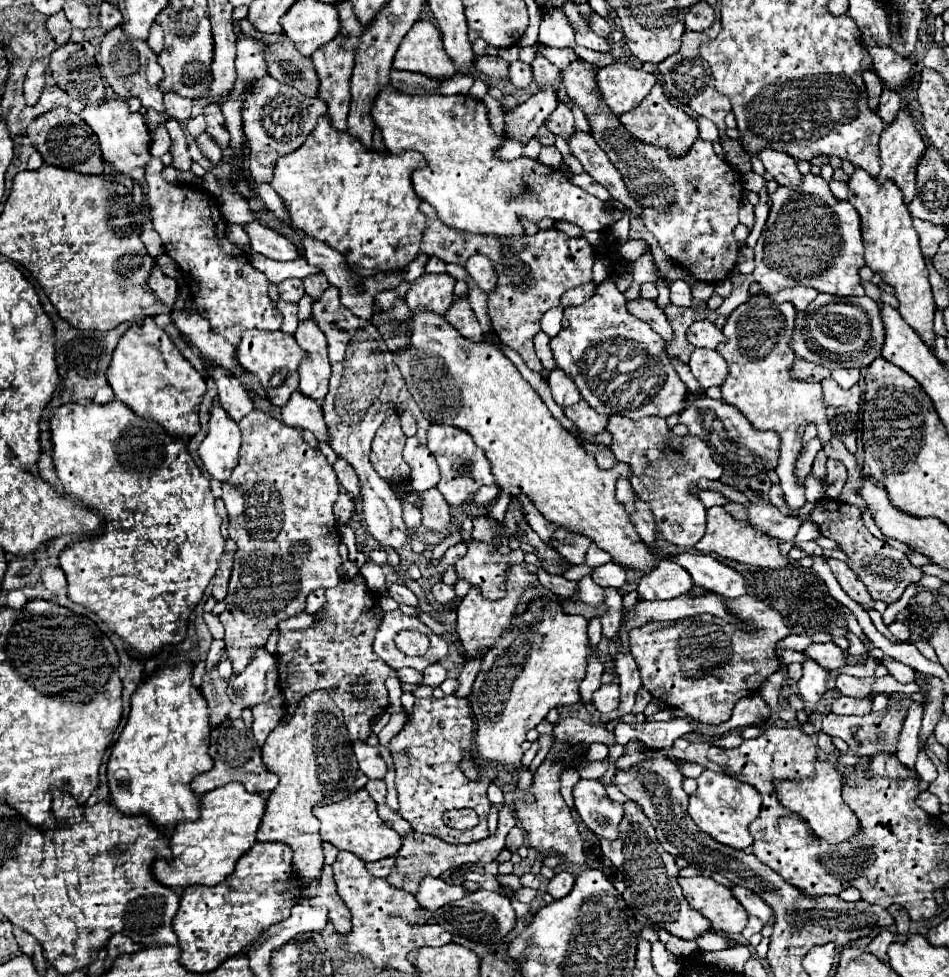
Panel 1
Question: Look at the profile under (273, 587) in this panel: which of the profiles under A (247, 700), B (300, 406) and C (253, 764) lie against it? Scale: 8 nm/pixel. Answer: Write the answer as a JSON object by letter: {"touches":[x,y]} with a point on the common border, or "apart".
{"A":{"touches":[251,660]},"B":{"touches":[291,426]},"C":"apart"}

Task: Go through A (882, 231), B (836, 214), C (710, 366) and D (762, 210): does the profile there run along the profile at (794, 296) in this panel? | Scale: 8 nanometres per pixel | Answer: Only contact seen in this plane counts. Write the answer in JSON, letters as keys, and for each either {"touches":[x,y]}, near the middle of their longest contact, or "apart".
{"A":"apart","B":{"touches":[794,286]},"C":"apart","D":"apart"}

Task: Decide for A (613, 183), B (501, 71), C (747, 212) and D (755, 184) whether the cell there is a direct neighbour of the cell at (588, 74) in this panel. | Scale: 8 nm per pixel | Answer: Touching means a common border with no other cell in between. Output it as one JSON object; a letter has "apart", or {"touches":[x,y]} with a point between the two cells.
{"A":{"touches":[619,173]},"B":"apart","C":{"touches":[738,210]},"D":{"touches":[742,182]}}

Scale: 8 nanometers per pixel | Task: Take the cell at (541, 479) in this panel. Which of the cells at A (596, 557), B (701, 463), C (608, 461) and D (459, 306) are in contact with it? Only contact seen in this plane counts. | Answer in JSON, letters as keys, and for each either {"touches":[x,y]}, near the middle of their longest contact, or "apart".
{"A":{"touches":[603,550]},"B":{"touches":[628,467]},"C":{"touches":[595,459]},"D":{"touches":[459,332]}}

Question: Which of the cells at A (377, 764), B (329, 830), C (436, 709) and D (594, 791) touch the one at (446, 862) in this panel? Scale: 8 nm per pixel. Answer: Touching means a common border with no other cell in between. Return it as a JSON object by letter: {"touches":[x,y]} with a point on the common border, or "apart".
{"A":"apart","B":{"touches":[401,846]},"C":{"touches":[448,842]},"D":"apart"}

